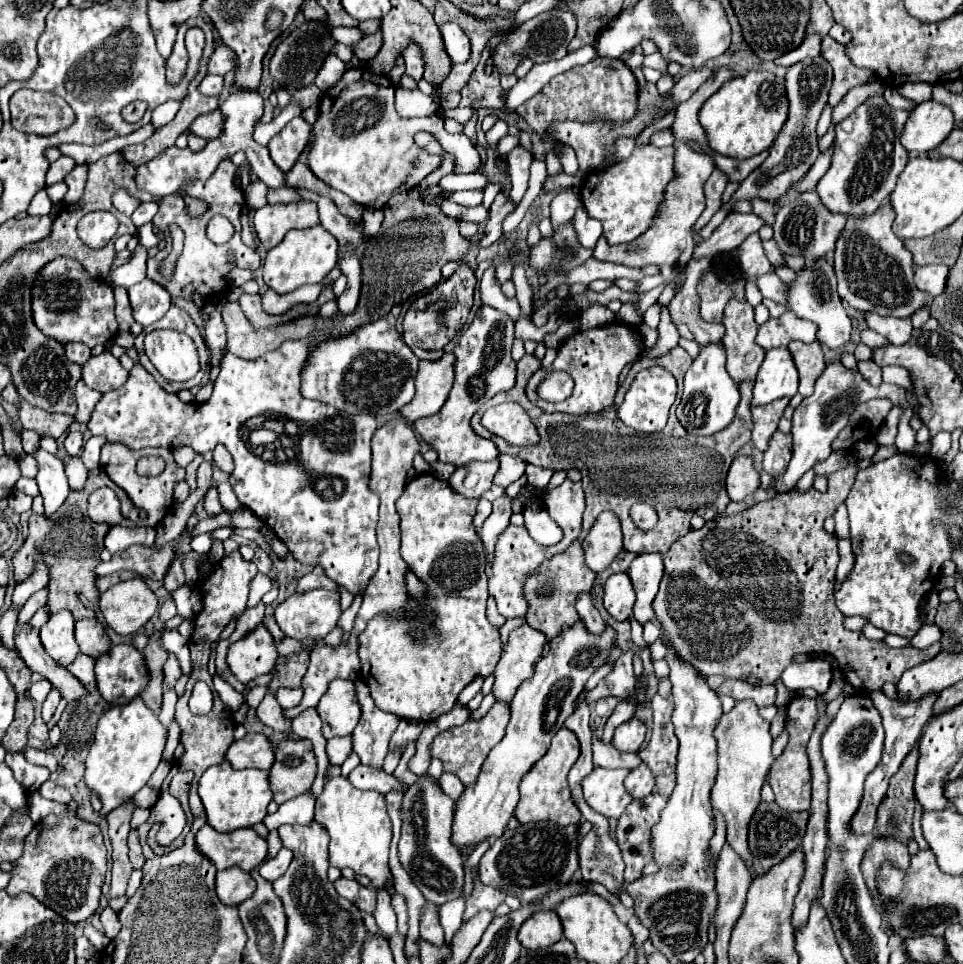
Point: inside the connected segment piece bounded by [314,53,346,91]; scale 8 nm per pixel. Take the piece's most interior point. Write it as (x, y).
(332, 69)

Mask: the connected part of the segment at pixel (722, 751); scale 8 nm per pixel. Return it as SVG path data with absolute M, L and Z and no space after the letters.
M736 701L730 713L724 713L714 727L718 743L718 775L712 787L712 807L726 817L726 837L734 851L752 867L752 855L748 851L748 823L760 803L760 789L774 763L772 737L768 733L770 721L762 719L754 701Z

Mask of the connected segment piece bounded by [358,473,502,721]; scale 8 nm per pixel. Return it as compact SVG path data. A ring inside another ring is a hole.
M424 473L424 475L414 477L414 479L406 485L406 489L404 489L404 493L400 495L400 499L396 501L396 509L398 509L398 515L400 515L400 531L402 531L400 555L402 555L402 559L406 561L408 569L426 585L426 597L420 599L420 601L414 599L414 597L410 597L410 599L406 601L406 605L400 607L396 613L392 613L392 615L386 615L386 613L384 613L384 615L374 617L374 619L368 623L368 627L364 629L364 633L360 633L360 637L358 637L358 655L360 655L360 663L362 663L360 679L370 687L370 695L372 695L372 699L376 701L376 705L378 705L382 711L394 713L394 715L404 717L404 719L414 719L414 721L434 721L436 717L440 717L442 713L448 713L448 711L456 705L458 693L460 693L472 679L492 675L492 671L494 671L494 667L496 667L496 663L498 663L498 659L500 659L500 651L502 651L500 633L498 633L498 629L486 619L486 599L488 599L488 585L486 585L486 573L484 573L484 569L486 569L486 555L484 555L482 541L480 541L480 537L478 537L478 533L476 533L476 529L474 529L474 525L472 525L472 517L474 517L474 513L476 513L476 505L478 505L478 499L466 499L466 497L454 493L446 481L436 479L432 473ZM410 607L420 609L420 611L424 611L424 613L434 613L434 621L432 621L432 623L428 623L426 627L424 627L424 623L420 623L420 629L422 629L422 633L424 633L422 639L416 639L416 637L412 635L410 621L408 621L408 611L410 611Z

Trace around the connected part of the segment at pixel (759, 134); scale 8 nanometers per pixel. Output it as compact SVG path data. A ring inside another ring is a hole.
M750 71L742 77L726 81L700 109L700 125L708 135L712 151L746 159L768 149L788 117L788 101L784 79L770 71Z

